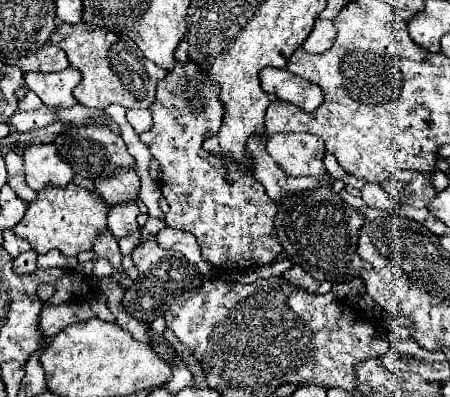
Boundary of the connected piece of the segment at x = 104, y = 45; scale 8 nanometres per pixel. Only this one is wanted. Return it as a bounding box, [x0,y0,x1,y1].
[49,21,167,109]

